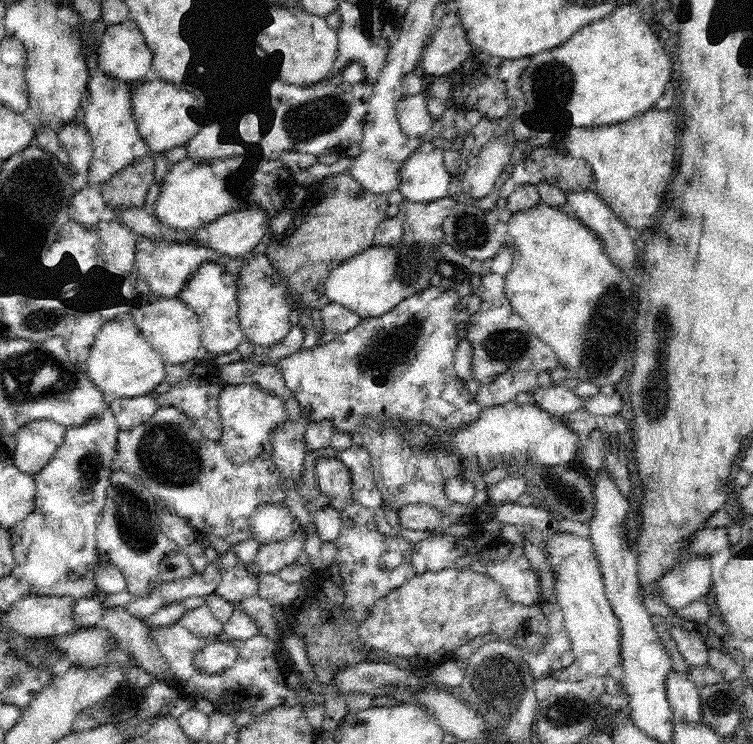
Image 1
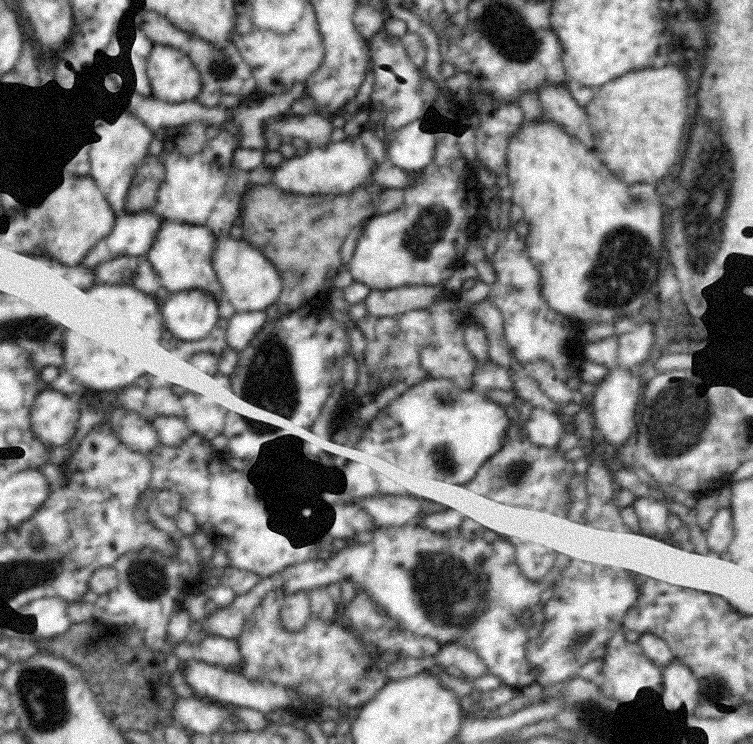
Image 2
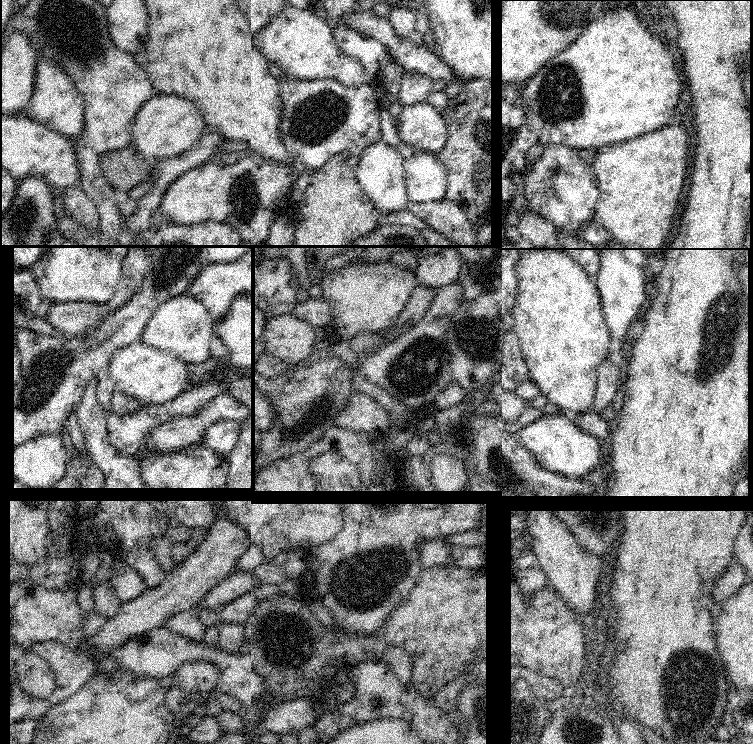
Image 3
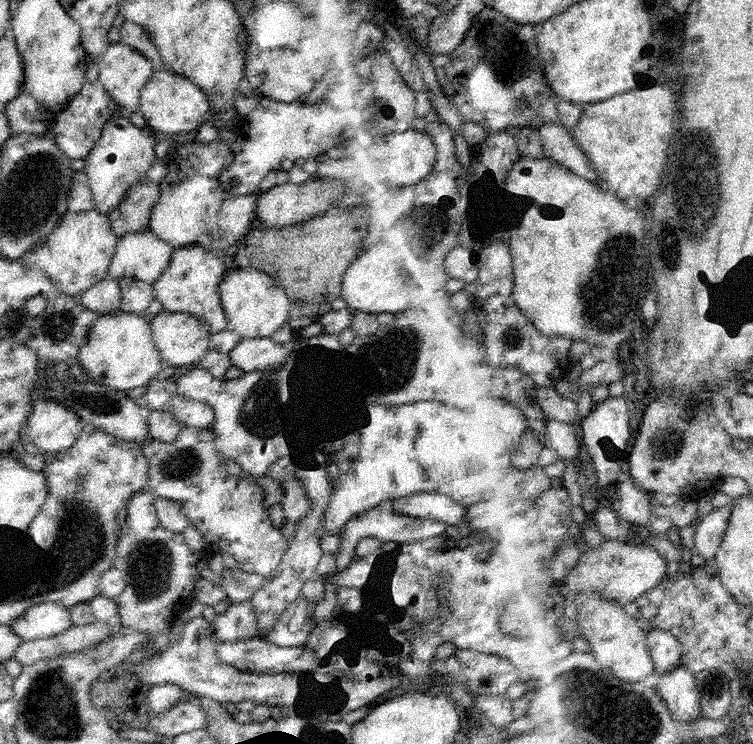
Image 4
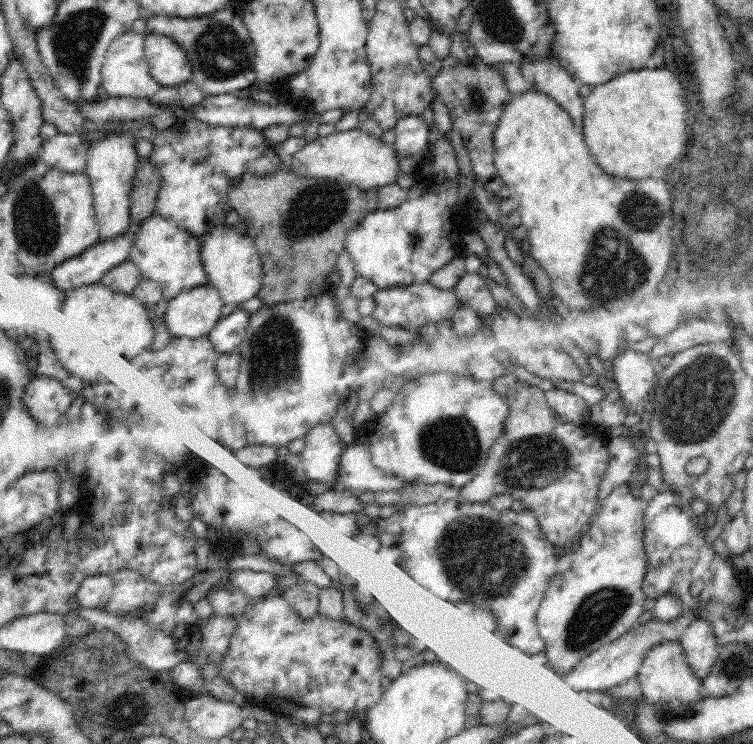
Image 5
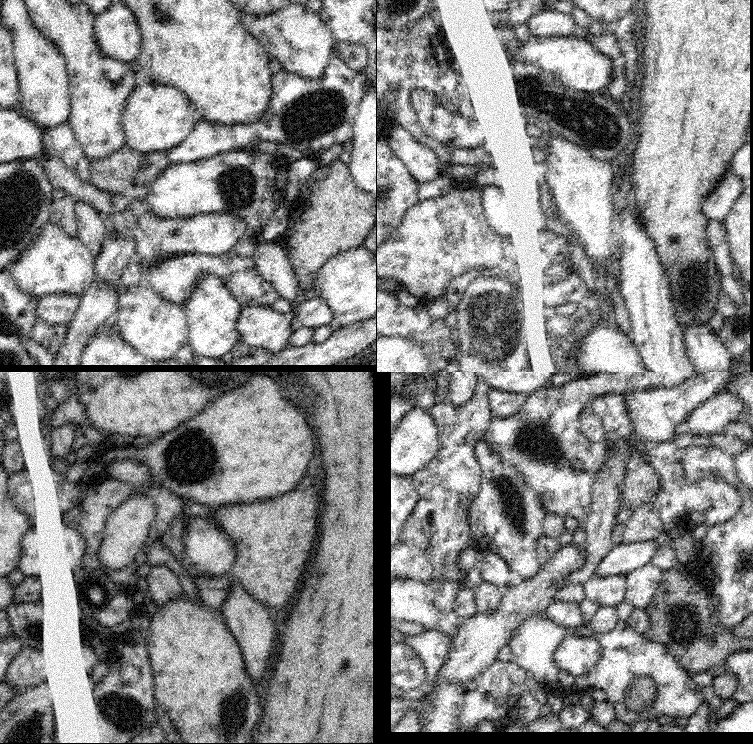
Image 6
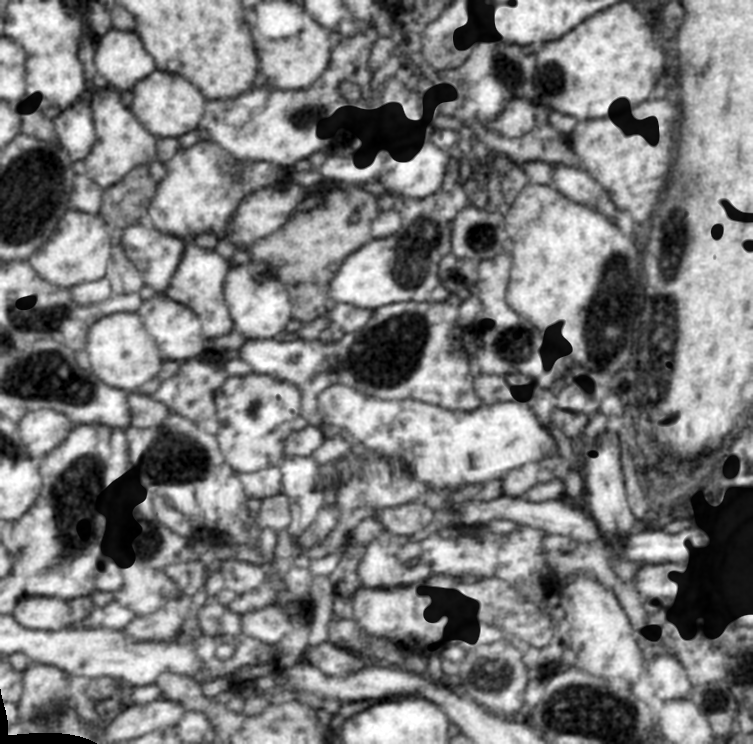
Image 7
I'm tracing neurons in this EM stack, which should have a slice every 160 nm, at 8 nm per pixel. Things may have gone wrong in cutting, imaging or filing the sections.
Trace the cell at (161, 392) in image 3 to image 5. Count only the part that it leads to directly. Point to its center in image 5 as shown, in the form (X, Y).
(111, 329)

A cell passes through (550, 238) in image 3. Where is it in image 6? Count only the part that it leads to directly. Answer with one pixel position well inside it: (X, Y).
(163, 584)

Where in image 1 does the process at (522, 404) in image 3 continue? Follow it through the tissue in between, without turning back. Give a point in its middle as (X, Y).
(559, 401)

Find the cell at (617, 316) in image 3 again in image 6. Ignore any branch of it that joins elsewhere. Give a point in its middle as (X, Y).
(253, 626)

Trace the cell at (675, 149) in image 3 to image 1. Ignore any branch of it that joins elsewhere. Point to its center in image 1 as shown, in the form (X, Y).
(632, 163)

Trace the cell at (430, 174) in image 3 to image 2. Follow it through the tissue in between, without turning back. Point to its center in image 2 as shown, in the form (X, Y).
(413, 146)

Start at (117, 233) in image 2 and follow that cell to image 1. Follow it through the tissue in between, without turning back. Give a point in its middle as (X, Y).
(166, 265)

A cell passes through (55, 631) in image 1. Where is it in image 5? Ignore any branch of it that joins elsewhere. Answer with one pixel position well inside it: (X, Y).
(42, 633)

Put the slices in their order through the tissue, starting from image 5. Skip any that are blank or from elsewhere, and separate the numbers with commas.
5, 2, 4, 7, 1, 6, 3

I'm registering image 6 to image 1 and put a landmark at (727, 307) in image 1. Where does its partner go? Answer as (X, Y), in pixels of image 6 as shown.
(354, 676)

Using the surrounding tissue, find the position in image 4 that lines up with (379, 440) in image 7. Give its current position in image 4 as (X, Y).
(381, 448)

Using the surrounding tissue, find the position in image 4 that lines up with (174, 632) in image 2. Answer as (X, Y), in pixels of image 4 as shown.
(179, 632)

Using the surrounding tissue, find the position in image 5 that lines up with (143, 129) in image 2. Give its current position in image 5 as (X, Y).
(139, 133)

